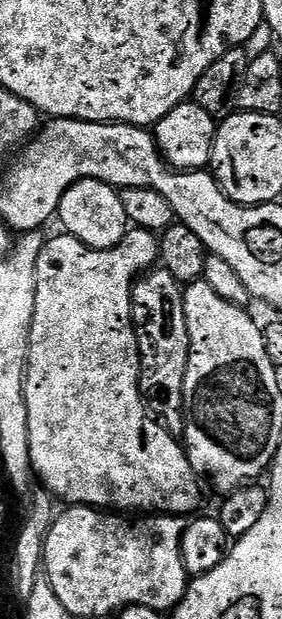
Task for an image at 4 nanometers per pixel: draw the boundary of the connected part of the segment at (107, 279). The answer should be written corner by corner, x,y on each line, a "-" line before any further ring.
131,229
123,237
118,247
97,251
83,245
75,236
60,233
46,238
45,248
37,258
37,288
35,289
35,313
29,334
29,362
25,365
25,400
27,401
27,429
29,430
29,456
31,471
41,478
40,486
58,500
66,499
66,504
98,509
116,509
121,513
160,513
189,517
201,503
202,480
192,465
185,448
174,436
170,435
145,406
141,394
141,358
137,348
137,328
133,325
133,285
142,273
150,270
159,259
159,239
154,232

